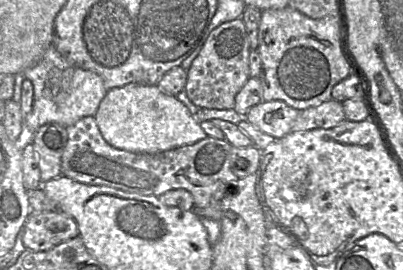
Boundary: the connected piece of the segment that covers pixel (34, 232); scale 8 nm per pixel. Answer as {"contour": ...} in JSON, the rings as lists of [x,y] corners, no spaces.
{"contour":[[[59,211],[32,212],[25,225],[23,244],[27,250],[48,251],[79,236],[76,221]]]}

